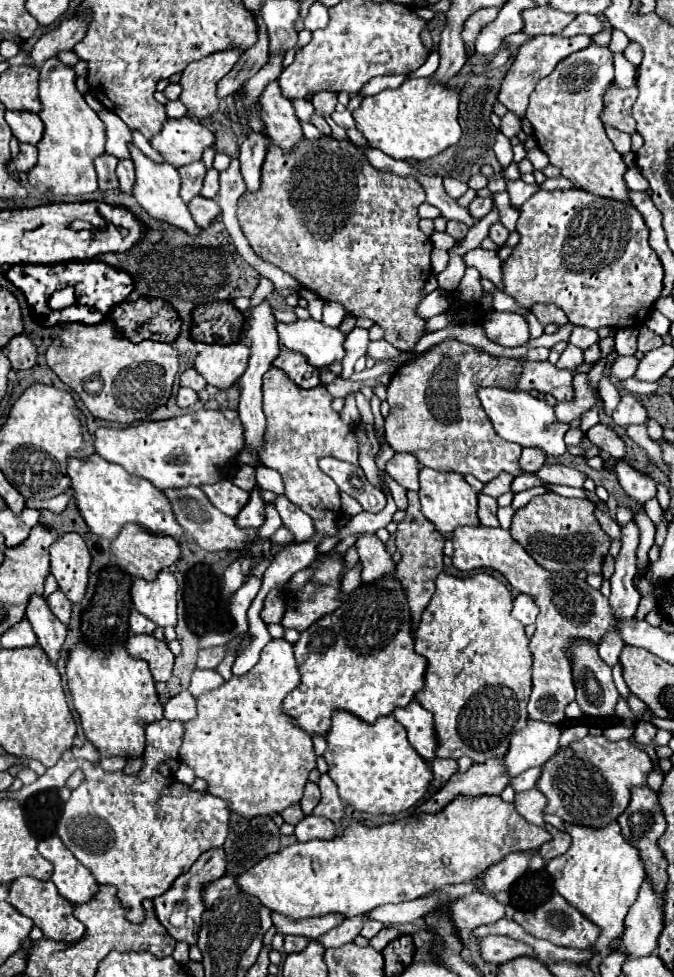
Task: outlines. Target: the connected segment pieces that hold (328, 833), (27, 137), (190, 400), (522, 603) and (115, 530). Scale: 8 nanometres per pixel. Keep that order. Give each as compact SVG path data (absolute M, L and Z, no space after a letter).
M308 815L296 825L296 839L298 841L312 841L312 839L334 839L336 837L336 827L332 821Z
M6 111L6 123L22 143L36 145L42 139L44 123L36 113L30 111Z
M180 387L178 391L178 407L190 407L198 401L198 395L192 391L192 389L186 389L186 387Z
M518 595L514 599L514 609L512 609L512 615L522 621L524 625L530 625L536 621L536 615L538 615L538 605L536 601L530 597L530 595Z
M96 453L86 459L70 459L68 477L72 479L72 489L78 509L94 535L112 541L118 537L120 529L126 523L136 523L156 535L170 535L178 543L184 541L186 531L178 525L172 505L168 503L166 495L160 489L156 489L148 479L132 477L120 465L108 463Z

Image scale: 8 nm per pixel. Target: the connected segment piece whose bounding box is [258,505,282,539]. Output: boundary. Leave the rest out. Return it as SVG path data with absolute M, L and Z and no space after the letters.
M268 505L266 507L266 523L262 525L262 529L258 529L258 537L260 539L270 539L280 529L280 525L282 525L280 515L276 513L274 505Z

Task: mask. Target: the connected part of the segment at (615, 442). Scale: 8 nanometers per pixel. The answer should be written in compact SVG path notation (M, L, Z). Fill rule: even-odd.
M598 423L598 425L594 425L586 435L588 435L588 439L590 439L594 445L598 445L602 451L610 453L612 459L618 461L618 459L622 459L622 457L626 455L626 445L624 445L624 441L616 435L614 429Z

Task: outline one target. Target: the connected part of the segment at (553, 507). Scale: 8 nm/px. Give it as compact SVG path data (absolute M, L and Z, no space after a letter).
M546 493L540 497L532 497L528 505L520 507L512 517L510 535L528 551L528 555L548 571L580 571L600 573L600 565L610 547L610 537L600 529L594 517L594 505L588 499L566 499L556 493Z

